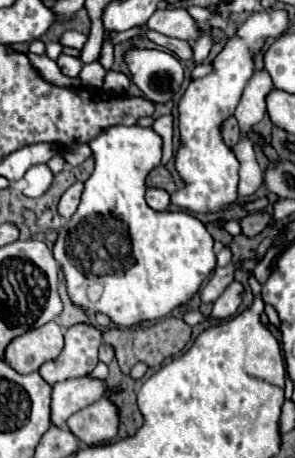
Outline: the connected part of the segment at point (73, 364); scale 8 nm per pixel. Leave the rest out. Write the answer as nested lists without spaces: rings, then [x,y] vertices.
[[[73,325],[65,331],[65,347],[55,361],[43,363],[39,375],[49,385],[73,377],[85,377],[97,365],[101,331],[93,325]]]

